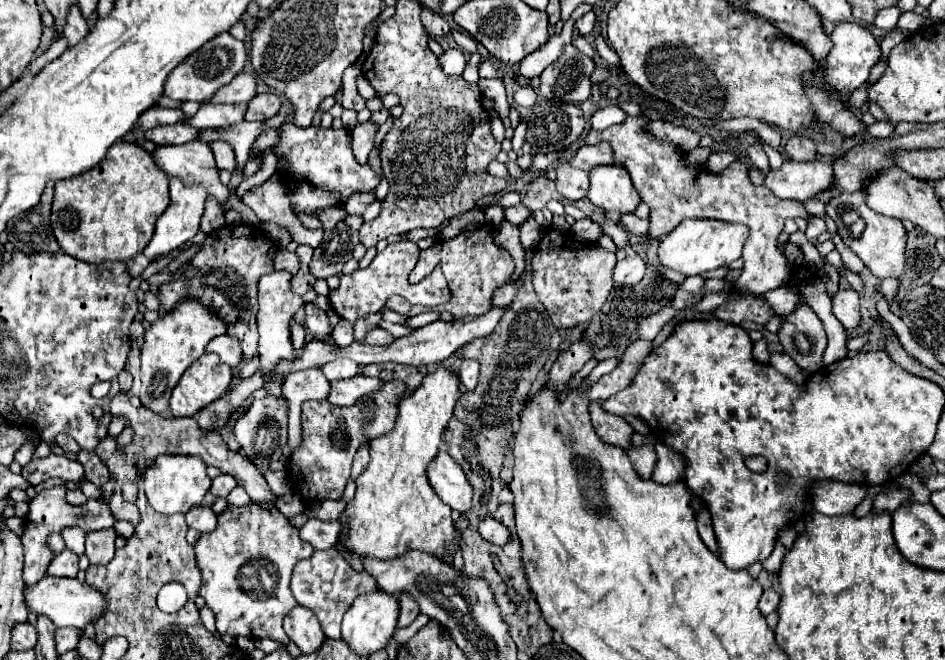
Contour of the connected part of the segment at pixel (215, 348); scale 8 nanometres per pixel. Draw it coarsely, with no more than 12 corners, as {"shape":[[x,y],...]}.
{"shape":[[226,334],[210,340],[206,352],[216,352],[224,364],[236,368],[240,344]]}

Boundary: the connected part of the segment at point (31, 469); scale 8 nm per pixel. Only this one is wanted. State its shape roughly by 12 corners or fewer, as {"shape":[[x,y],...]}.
{"shape":[[50,454],[32,458],[22,476],[32,484],[50,478],[82,480],[80,462]]}

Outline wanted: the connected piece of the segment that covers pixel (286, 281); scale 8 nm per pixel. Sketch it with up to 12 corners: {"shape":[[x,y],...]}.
{"shape":[[288,272],[258,280],[258,374],[296,360],[290,320],[304,302]]}

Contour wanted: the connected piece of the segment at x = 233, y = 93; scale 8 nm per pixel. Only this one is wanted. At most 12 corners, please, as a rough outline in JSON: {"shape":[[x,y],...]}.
{"shape":[[240,72],[204,104],[238,104],[256,94],[256,78]]}

